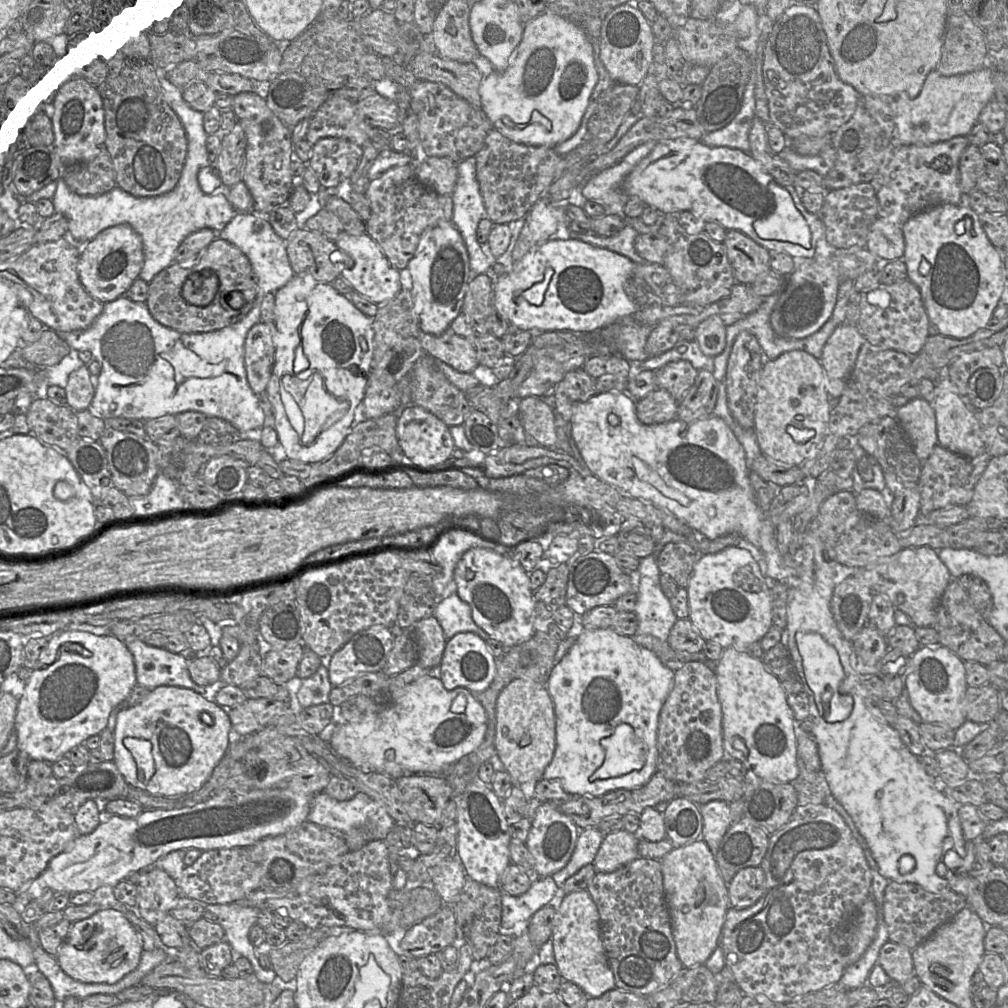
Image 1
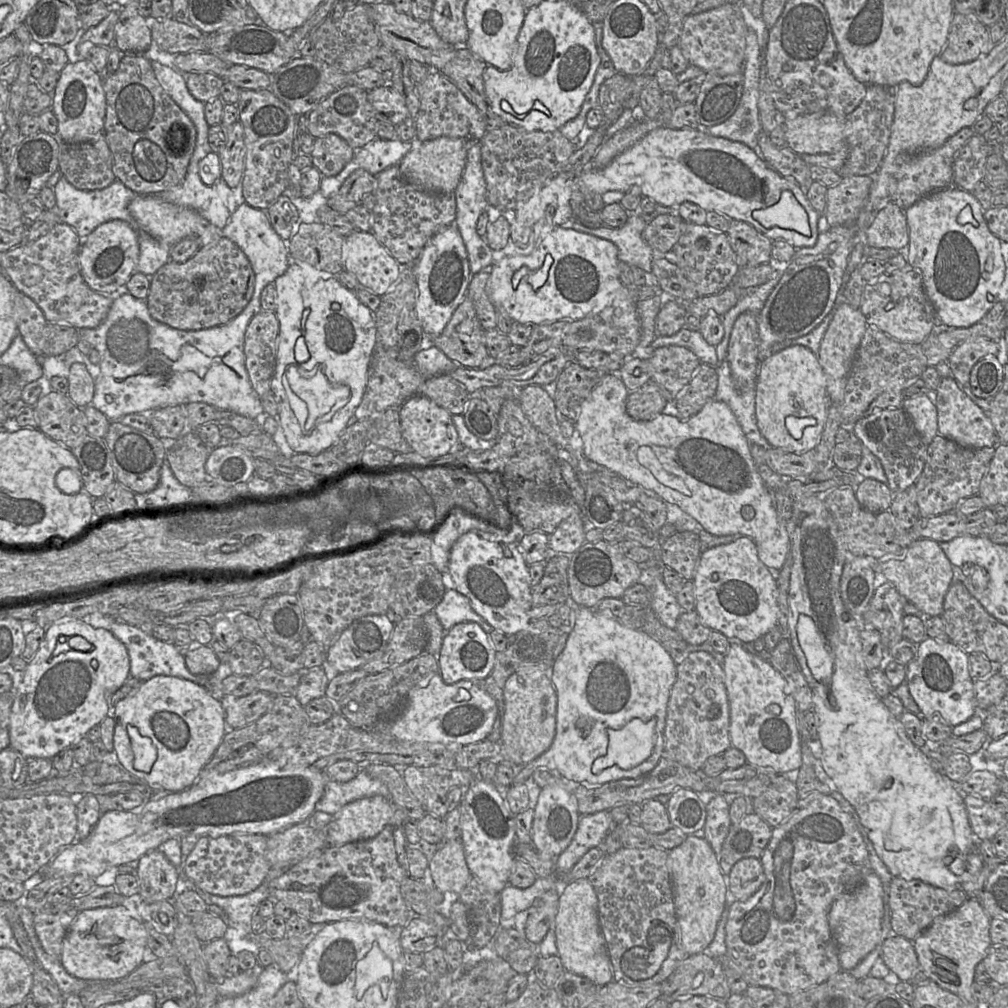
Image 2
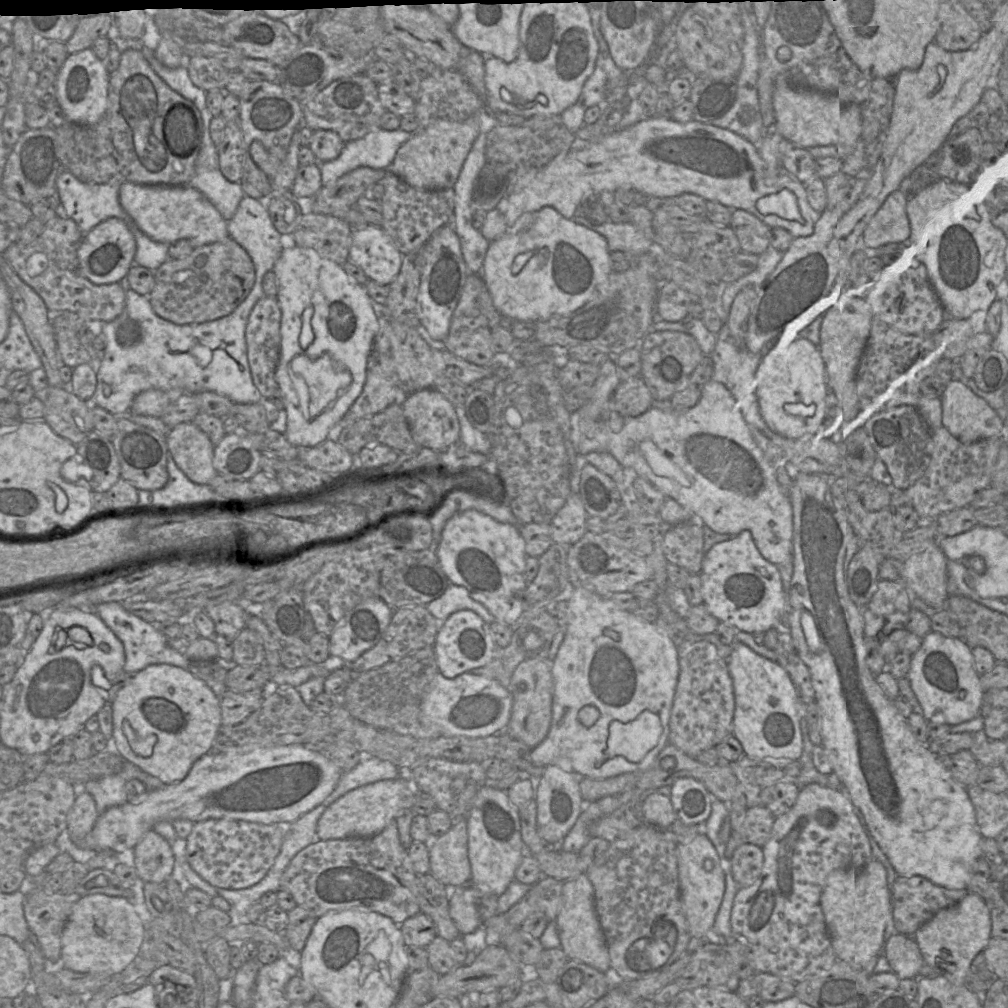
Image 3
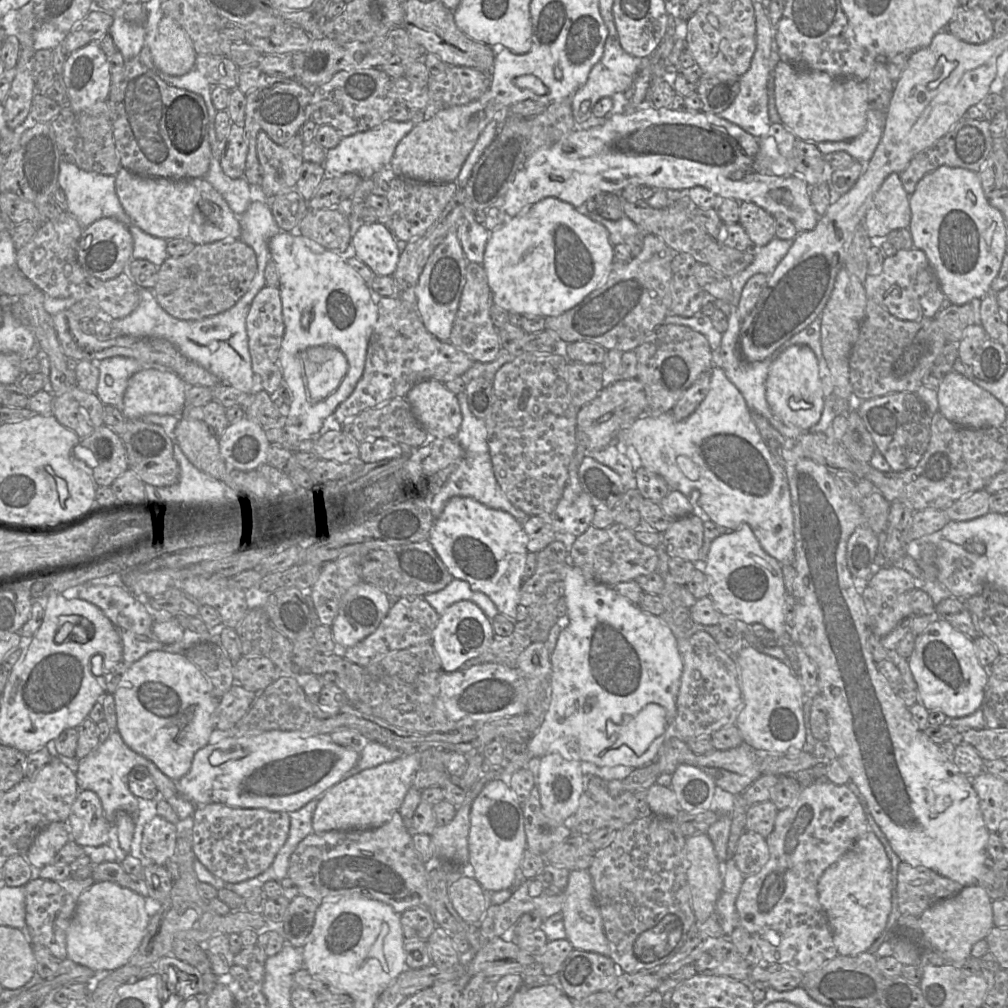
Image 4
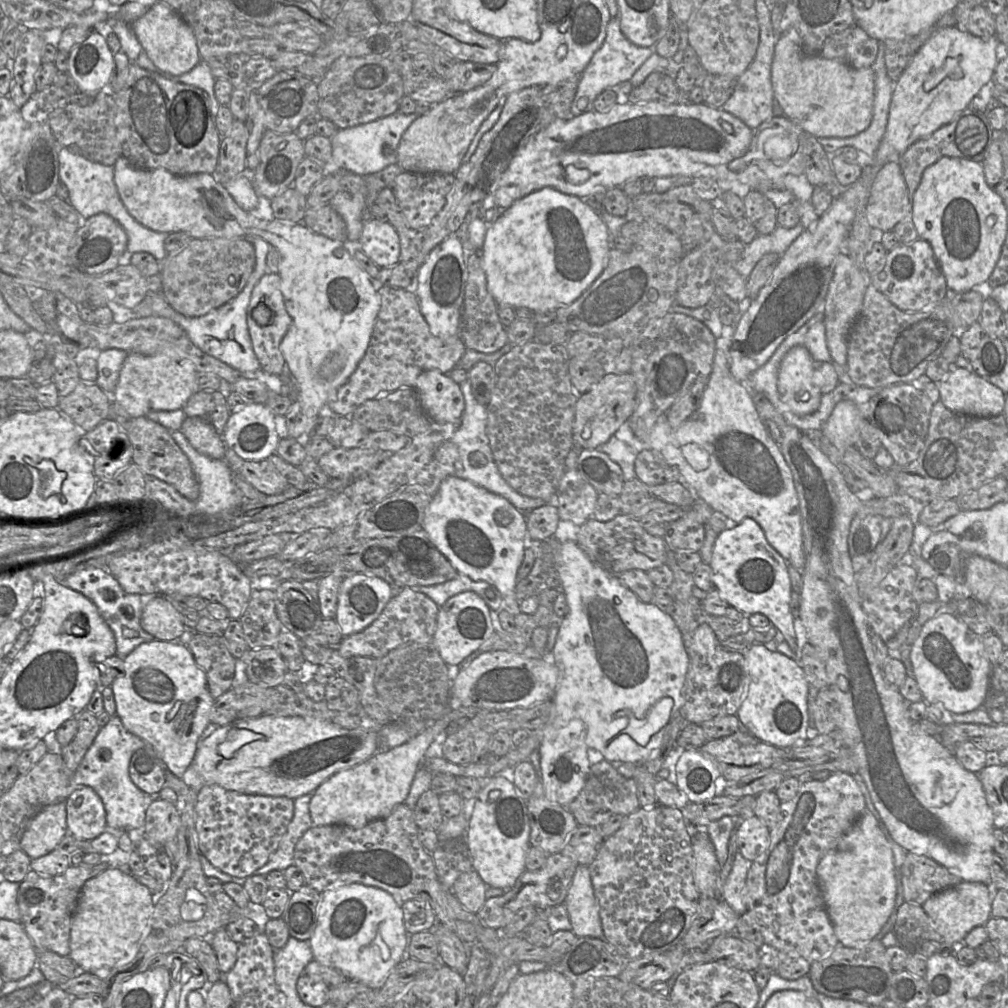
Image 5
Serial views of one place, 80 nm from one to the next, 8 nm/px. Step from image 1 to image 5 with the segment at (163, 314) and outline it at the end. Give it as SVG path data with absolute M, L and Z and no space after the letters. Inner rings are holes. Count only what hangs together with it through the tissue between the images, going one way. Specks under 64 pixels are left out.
M243 237L192 238L183 250L167 255L160 263L162 294L178 313L198 317L236 297L255 269L254 246Z

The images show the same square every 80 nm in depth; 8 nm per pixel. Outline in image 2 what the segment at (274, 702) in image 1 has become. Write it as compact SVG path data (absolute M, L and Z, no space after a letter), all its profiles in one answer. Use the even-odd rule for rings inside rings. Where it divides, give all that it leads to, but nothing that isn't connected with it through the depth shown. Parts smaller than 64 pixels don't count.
M255 691L244 697L223 695L221 704L225 713L227 728L243 728L259 719L273 702L273 695Z

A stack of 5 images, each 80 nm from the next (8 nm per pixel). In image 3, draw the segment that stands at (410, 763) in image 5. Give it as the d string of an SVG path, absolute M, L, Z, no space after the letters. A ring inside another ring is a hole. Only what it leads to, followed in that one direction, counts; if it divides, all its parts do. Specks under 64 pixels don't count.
M399 774L393 779L380 780L355 788L330 804L317 823L320 840L345 839L351 837L371 837L380 833L391 820L401 816L408 809L401 809L401 801L406 797L407 774Z

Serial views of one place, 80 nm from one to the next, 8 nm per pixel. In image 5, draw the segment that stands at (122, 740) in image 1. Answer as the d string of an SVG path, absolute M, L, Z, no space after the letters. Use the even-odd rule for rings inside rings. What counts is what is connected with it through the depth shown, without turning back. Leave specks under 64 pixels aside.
M153 639L136 647L123 660L124 670L112 683L116 714L130 733L151 744L164 765L176 777L181 777L191 766L198 740L210 724L210 712L215 698L208 690L203 670L196 664L188 646L179 640Z

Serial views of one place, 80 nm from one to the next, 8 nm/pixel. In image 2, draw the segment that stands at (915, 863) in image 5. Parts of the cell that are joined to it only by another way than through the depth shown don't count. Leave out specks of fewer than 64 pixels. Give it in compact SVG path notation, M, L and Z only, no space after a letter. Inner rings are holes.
M893 877L889 890L892 933L913 942L936 918L954 911L966 899L968 897L961 888L944 890L918 879L905 880L899 877Z

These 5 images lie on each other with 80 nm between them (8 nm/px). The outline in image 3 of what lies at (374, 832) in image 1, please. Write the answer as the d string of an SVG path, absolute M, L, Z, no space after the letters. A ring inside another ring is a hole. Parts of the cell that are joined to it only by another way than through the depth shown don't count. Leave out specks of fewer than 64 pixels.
M372 757L360 761L353 769L343 772L332 792L322 801L328 807L347 792L380 780L398 777L400 769L392 762Z

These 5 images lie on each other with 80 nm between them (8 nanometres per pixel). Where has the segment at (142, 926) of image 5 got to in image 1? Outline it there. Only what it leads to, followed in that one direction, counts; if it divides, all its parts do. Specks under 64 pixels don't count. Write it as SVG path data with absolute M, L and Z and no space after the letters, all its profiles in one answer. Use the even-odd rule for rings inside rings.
M101 909L89 918L72 924L56 955L61 969L71 978L83 983L114 984L134 971L143 952L141 941L130 922L119 911Z

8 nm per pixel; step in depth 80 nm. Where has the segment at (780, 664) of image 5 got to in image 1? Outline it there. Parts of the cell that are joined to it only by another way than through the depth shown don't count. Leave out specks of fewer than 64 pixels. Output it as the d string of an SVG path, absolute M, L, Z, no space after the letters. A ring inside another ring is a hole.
M725 647L714 671L717 679L717 695L722 709L723 760L741 761L762 780L791 783L798 775L797 741L794 731L794 715L789 707L779 680L765 668L762 659L734 647Z

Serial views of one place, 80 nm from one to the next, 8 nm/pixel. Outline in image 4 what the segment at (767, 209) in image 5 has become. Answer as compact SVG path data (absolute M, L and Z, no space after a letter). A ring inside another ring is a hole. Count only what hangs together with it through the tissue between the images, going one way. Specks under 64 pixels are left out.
M753 202L740 203L738 223L748 234L753 247L764 246L775 237L774 216Z

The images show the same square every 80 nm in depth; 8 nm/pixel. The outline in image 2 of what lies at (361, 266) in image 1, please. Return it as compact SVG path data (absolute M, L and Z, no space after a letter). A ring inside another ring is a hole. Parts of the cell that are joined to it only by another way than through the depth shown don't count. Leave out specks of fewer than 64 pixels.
M354 229L343 241L343 270L352 273L370 292L382 297L400 277L400 264L371 231Z

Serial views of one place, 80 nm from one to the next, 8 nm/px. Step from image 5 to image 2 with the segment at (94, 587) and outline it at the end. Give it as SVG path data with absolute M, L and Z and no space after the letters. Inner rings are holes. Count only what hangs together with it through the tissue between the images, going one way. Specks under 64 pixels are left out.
M114 621L110 630L127 648L130 659L130 675L139 681L146 681L157 675L172 676L192 681L206 688L204 680L189 672L185 656L173 643L156 639L145 629L123 621Z

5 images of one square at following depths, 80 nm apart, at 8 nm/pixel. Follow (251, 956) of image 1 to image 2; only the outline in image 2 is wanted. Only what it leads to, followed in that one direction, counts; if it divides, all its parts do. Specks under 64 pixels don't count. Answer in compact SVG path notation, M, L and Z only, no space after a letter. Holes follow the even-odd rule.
M266 880L252 892L240 895L210 897L204 891L197 889L197 893L208 905L219 906L227 918L227 930L223 939L227 942L231 954L241 951L251 951L257 959L259 947L252 941L252 917L258 912L260 903L269 898L269 881Z

